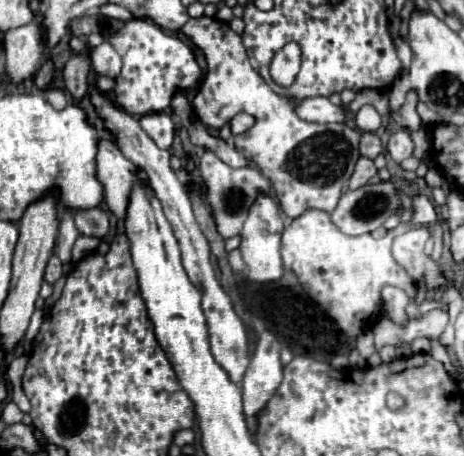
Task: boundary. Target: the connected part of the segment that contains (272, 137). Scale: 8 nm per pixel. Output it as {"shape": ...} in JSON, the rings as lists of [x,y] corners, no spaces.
{"shape":[[[199,16],[191,18],[181,32],[205,54],[207,72],[201,88],[193,98],[193,108],[199,120],[211,128],[211,118],[221,118],[215,128],[221,128],[233,114],[247,112],[255,118],[255,124],[235,136],[235,148],[245,152],[257,168],[271,180],[281,210],[289,218],[301,216],[309,208],[333,212],[347,180],[359,158],[359,130],[347,124],[317,124],[307,122],[293,110],[293,98],[275,94],[267,82],[253,70],[241,36],[229,28],[229,24],[217,18]]]}

